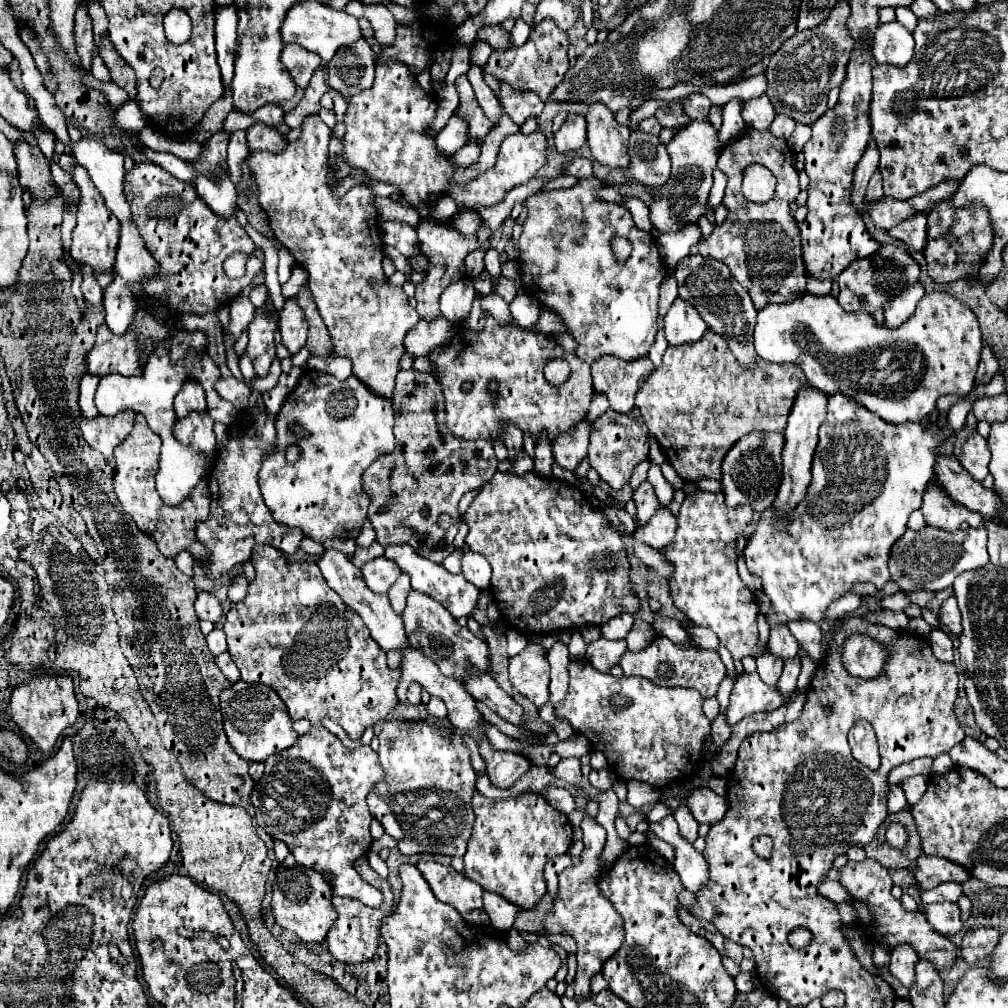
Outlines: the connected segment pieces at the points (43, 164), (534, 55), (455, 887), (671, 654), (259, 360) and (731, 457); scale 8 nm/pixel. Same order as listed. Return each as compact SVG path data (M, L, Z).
M15 141L15 159L19 171L19 183L25 187L33 197L51 197L51 171L49 161L35 145L27 141Z
M545 19L537 27L533 27L525 45L511 47L507 51L493 51L485 65L485 71L501 81L507 81L519 91L535 91L543 101L547 101L551 97L551 91L563 81L569 69L567 45L567 33L561 31L551 19Z
M419 861L417 869L423 873L435 897L453 905L461 915L473 909L483 909L483 889L463 873L457 873L453 867L445 867L435 861Z
M657 635L645 649L641 649L637 653L625 651L619 659L619 665L623 667L627 677L639 675L639 677L645 677L645 679L653 681L655 685L663 685L663 687L693 687L701 693L703 699L715 697L717 687L727 673L717 651L677 645L663 635Z
M267 299L263 303L263 307L259 307L255 311L255 317L247 329L247 333L249 333L247 355L253 361L257 377L267 377L271 361L275 357L273 335L275 335L279 323L277 323L277 317L273 313L275 313L275 305L271 299Z
M751 433L751 435L745 435L743 439L739 439L723 459L723 479L721 479L721 483L723 483L727 507L737 507L737 505L747 503L757 513L771 507L773 501L775 501L777 489L779 489L779 479L783 479L783 467L779 467L781 455L783 455L783 433L767 433L767 435Z

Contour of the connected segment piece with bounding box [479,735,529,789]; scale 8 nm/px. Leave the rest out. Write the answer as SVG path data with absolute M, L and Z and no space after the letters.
M481 735L479 753L487 763L487 773L491 783L495 783L495 787L501 787L501 789L511 787L529 767L527 759L519 753L495 751L491 743L485 739L485 735Z

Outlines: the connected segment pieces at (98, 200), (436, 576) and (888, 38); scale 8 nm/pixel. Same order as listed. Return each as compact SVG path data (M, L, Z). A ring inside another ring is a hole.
M79 164L75 165L71 169L71 175L81 193L79 211L77 211L77 227L73 229L71 255L75 261L89 265L95 273L111 273L113 265L115 265L115 247L119 245L119 219L115 219L115 215L111 215L111 211L107 211L101 195L93 195L95 187L85 168Z
M403 543L403 545L387 545L385 547L385 557L393 559L401 567L401 571L409 575L411 587L415 591L425 593L425 595L433 597L435 601L439 601L455 619L471 615L481 591L473 583L467 583L467 579L463 579L463 575L447 573L445 567L441 567L439 563L431 563L429 559L423 559L413 547L407 547L407 543Z
M881 23L875 31L875 63L903 67L913 59L914 45L913 35L901 23Z

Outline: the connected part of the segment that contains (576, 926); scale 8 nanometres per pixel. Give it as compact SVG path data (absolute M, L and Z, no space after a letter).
M577 757L571 759L561 759L557 767L549 769L551 775L555 775L557 779L567 781L571 787L575 787L579 791L579 795L575 797L575 809L579 813L583 813L583 821L581 821L581 831L583 831L583 843L585 843L585 851L581 855L581 863L579 865L571 865L567 867L561 875L559 875L559 897L553 901L553 913L547 915L545 919L545 929L547 931L561 931L571 935L577 941L577 977L575 977L575 997L587 997L591 995L589 991L589 979L591 975L601 971L601 965L613 955L617 953L617 949L623 943L623 919L619 917L619 913L611 907L609 899L603 897L603 893L597 887L597 877L601 875L599 871L599 853L605 847L605 829L593 819L589 817L589 813L585 811L589 797L585 795L585 791L581 789L581 763Z

